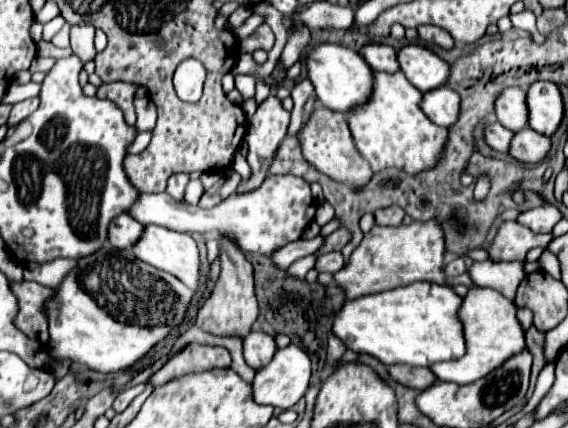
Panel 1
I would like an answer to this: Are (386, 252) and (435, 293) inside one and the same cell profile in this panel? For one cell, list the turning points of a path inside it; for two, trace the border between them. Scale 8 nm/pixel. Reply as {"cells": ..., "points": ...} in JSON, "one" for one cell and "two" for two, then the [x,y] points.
{"cells":"two","points":[[346,300],[385,292],[400,286],[408,286],[408,284],[414,282],[445,283]]}

